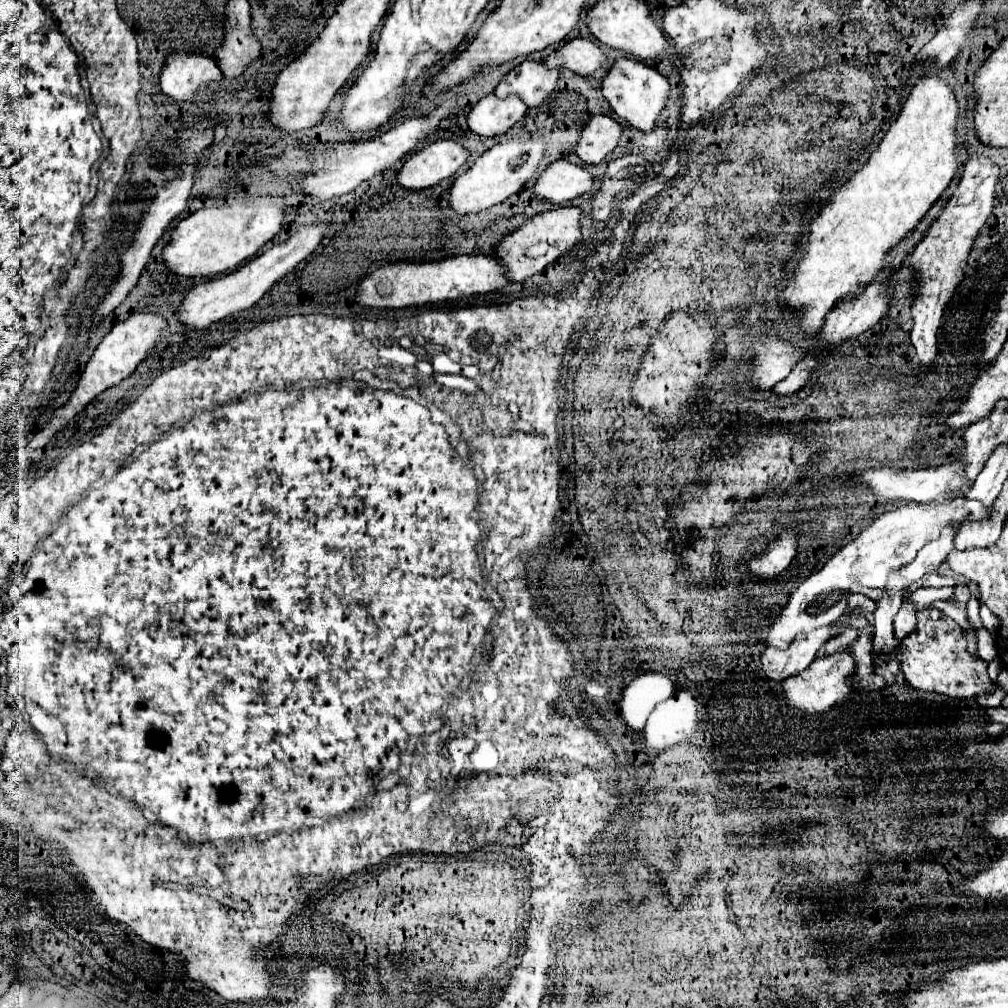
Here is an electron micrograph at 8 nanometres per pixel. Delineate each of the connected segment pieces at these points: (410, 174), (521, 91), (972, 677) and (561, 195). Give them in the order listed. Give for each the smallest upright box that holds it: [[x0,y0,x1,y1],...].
[[395,140,469,190],[495,60,559,106],[899,606,995,698],[531,158,593,206]]

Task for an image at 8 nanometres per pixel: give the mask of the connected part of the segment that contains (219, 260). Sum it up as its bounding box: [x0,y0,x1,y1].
[161,196,285,278]

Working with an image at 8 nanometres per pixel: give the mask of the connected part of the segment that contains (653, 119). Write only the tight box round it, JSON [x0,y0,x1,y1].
[601,58,669,132]

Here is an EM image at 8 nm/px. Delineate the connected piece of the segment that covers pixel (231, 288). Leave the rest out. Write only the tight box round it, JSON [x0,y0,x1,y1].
[175,222,327,328]

